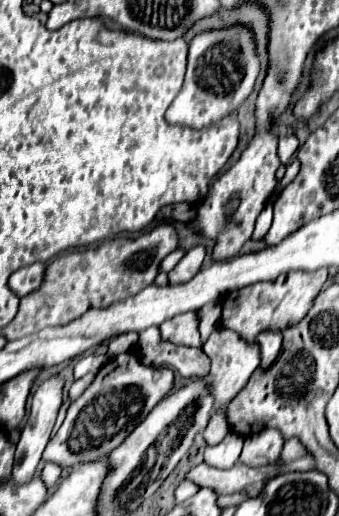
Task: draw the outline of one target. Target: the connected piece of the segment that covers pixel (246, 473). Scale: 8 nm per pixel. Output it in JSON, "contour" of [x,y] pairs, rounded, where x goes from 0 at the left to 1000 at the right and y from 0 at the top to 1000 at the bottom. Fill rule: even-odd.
{"contour":[[[897,884],[873,895],[850,895],[850,899],[814,899],[814,903],[791,903],[791,907],[732,907],[732,903],[690,903],[673,911],[649,911],[649,907],[625,907],[614,899],[584,899],[578,907],[566,907],[543,930],[566,930],[584,942],[614,942],[614,946],[637,946],[637,953],[649,957],[690,957],[708,950],[726,950],[732,961],[761,961],[779,946],[779,938],[808,926],[826,915],[855,915],[855,911],[914,911],[926,907],[926,888],[920,884]]]}

